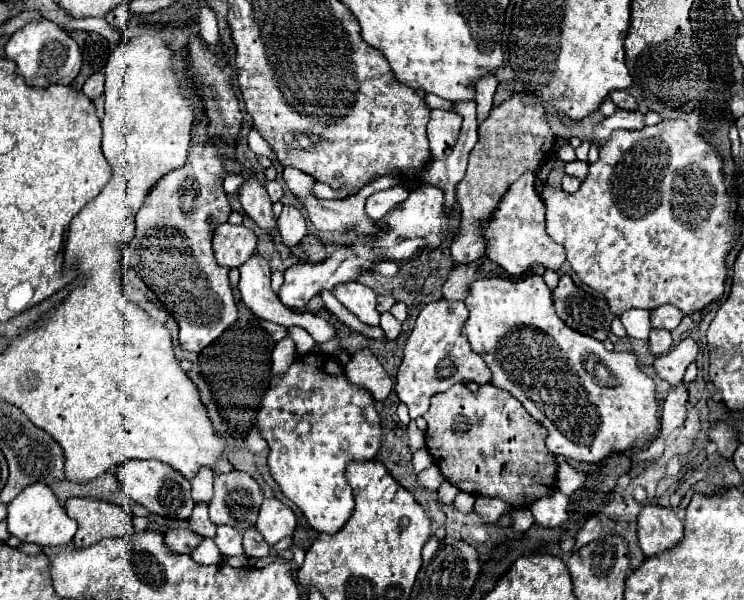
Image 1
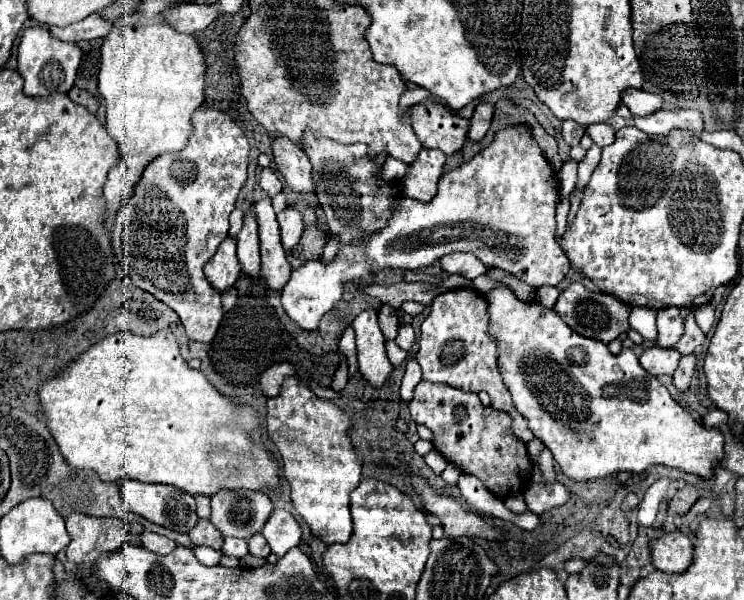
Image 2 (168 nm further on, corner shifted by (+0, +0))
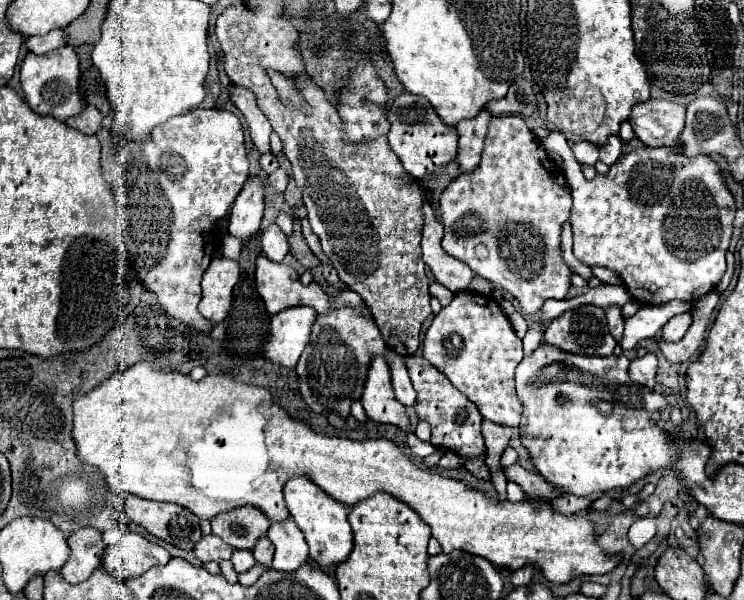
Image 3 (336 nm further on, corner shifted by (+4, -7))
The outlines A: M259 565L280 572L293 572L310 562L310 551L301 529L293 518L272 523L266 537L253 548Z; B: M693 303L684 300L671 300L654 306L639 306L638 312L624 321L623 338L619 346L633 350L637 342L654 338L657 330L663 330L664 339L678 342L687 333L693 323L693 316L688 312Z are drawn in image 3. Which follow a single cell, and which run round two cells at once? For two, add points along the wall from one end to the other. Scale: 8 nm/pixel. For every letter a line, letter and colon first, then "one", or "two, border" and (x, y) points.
A: two, border (266, 536), (273, 544), (274, 549), (270, 568)
B: two, border (687, 312), (684, 311), (673, 315), (662, 328)

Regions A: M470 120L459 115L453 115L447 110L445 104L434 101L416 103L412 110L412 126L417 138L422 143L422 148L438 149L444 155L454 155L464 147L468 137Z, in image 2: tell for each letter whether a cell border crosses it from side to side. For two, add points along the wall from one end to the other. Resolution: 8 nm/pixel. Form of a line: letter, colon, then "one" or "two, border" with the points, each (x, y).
A: one

